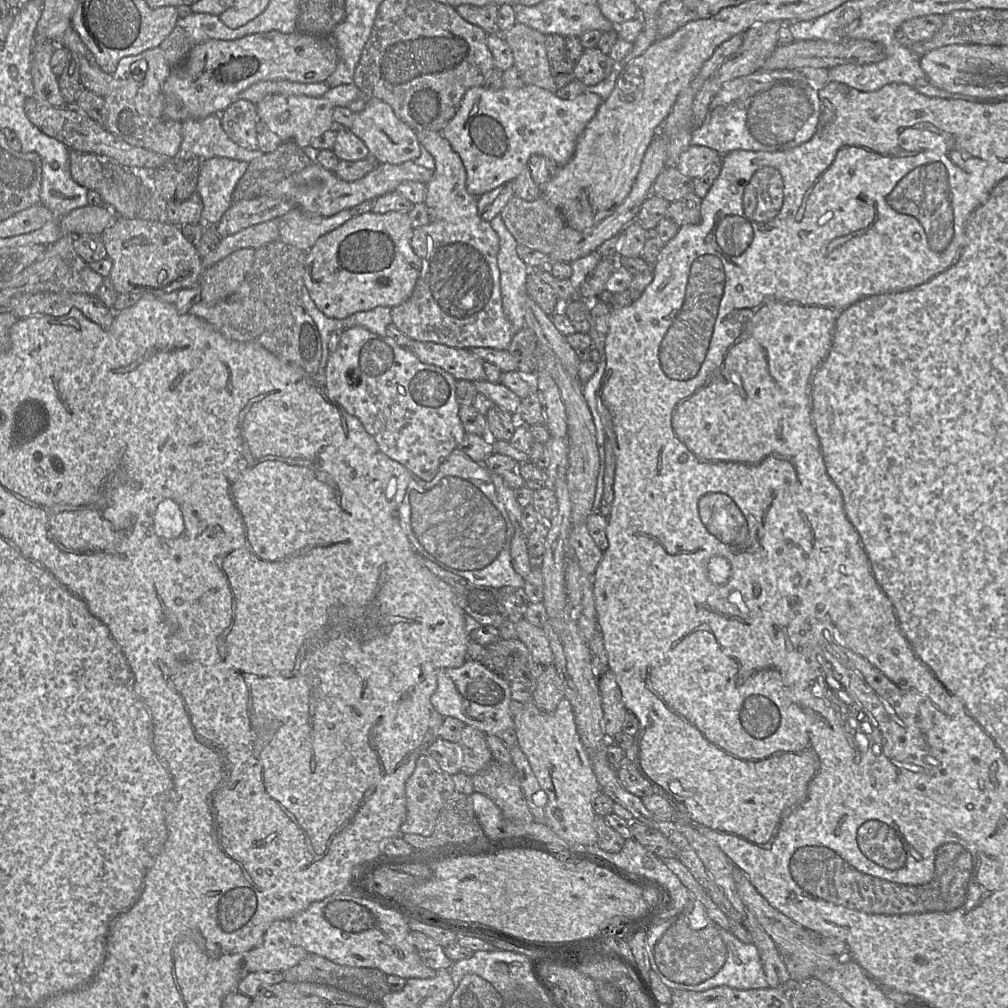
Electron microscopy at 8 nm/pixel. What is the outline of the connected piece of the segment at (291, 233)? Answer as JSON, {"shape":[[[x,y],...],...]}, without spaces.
{"shape":[[[300,208],[275,218],[279,225],[279,240],[308,252],[323,235],[353,218],[350,209],[328,217],[306,214]]]}

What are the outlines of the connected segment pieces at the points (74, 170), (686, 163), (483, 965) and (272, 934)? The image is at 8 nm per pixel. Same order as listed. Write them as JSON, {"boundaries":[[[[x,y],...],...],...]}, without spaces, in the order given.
{"boundaries":[[[[70,150],[70,173],[75,182],[88,190],[97,190],[104,177],[104,162],[95,154]]],[[[691,145],[683,152],[676,165],[683,175],[695,179],[705,175],[718,162],[722,162],[723,156],[714,149],[706,146]]],[[[499,949],[492,951],[475,951],[470,958],[453,962],[449,971],[455,985],[458,985],[466,974],[476,974],[480,976],[492,984],[502,997],[503,1002],[516,1000],[524,1002],[547,1001],[543,990],[533,976],[529,958],[515,951]]],[[[278,920],[266,931],[263,943],[245,954],[245,973],[283,972],[307,955],[308,952],[296,941],[291,920]]]]}

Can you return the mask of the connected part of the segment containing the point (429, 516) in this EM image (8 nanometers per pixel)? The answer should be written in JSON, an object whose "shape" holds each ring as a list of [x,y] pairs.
{"shape":[[[460,448],[454,449],[445,459],[432,481],[418,483],[417,488],[411,490],[410,498],[404,498],[398,508],[398,518],[402,530],[421,557],[477,585],[496,589],[504,586],[524,588],[524,578],[512,565],[510,548],[515,528],[498,498],[490,472],[483,463],[472,460]]]}

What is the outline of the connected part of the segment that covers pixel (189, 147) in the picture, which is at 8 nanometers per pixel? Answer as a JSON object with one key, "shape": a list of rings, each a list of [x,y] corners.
{"shape":[[[220,114],[185,120],[180,153],[200,160],[223,157],[247,163],[264,155],[260,150],[247,150],[231,141],[222,128]]]}

